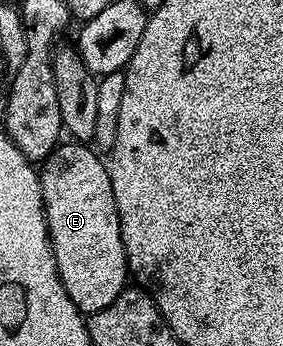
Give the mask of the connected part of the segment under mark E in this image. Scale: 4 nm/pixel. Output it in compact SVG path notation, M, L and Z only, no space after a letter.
M84 143L69 144L57 145L43 162L39 170L40 186L42 187L48 234L52 240L52 250L58 267L58 275L62 279L62 287L66 287L66 295L74 299L81 313L91 315L110 307L110 303L118 299L120 292L129 284L130 274L108 166L95 148Z

